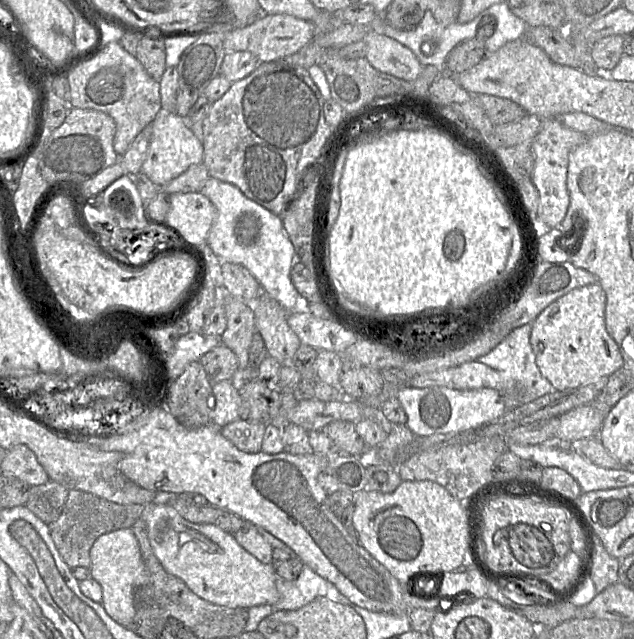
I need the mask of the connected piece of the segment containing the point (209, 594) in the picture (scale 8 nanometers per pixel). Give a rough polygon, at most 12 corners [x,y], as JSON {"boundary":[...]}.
{"boundary":[[145,506],[163,568],[228,608],[274,605],[272,564],[215,524]]}

